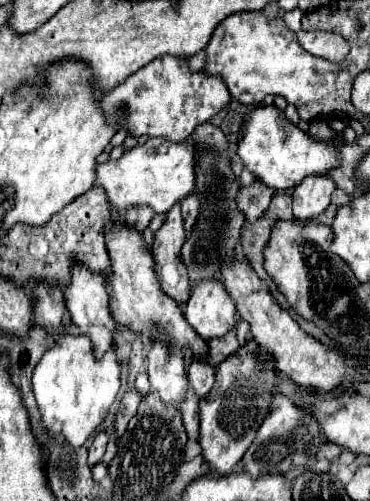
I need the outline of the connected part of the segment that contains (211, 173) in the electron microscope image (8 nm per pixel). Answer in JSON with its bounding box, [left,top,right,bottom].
[181,122,245,286]

